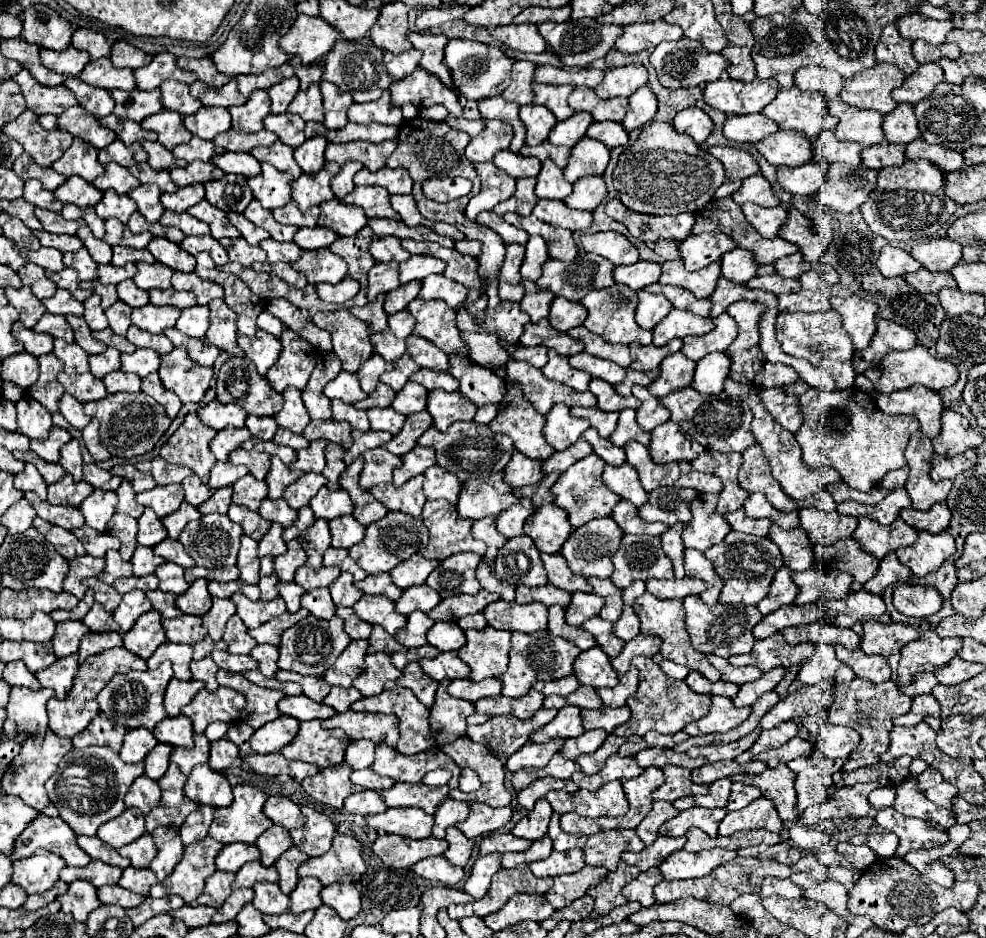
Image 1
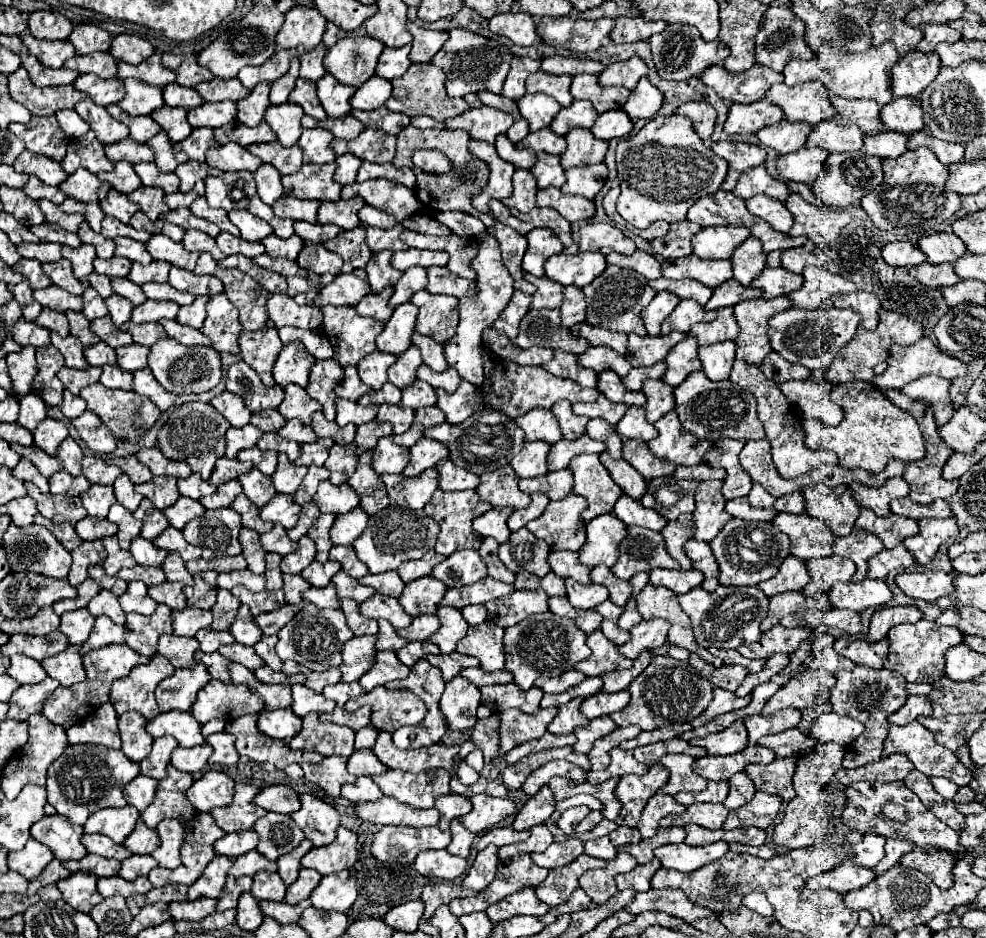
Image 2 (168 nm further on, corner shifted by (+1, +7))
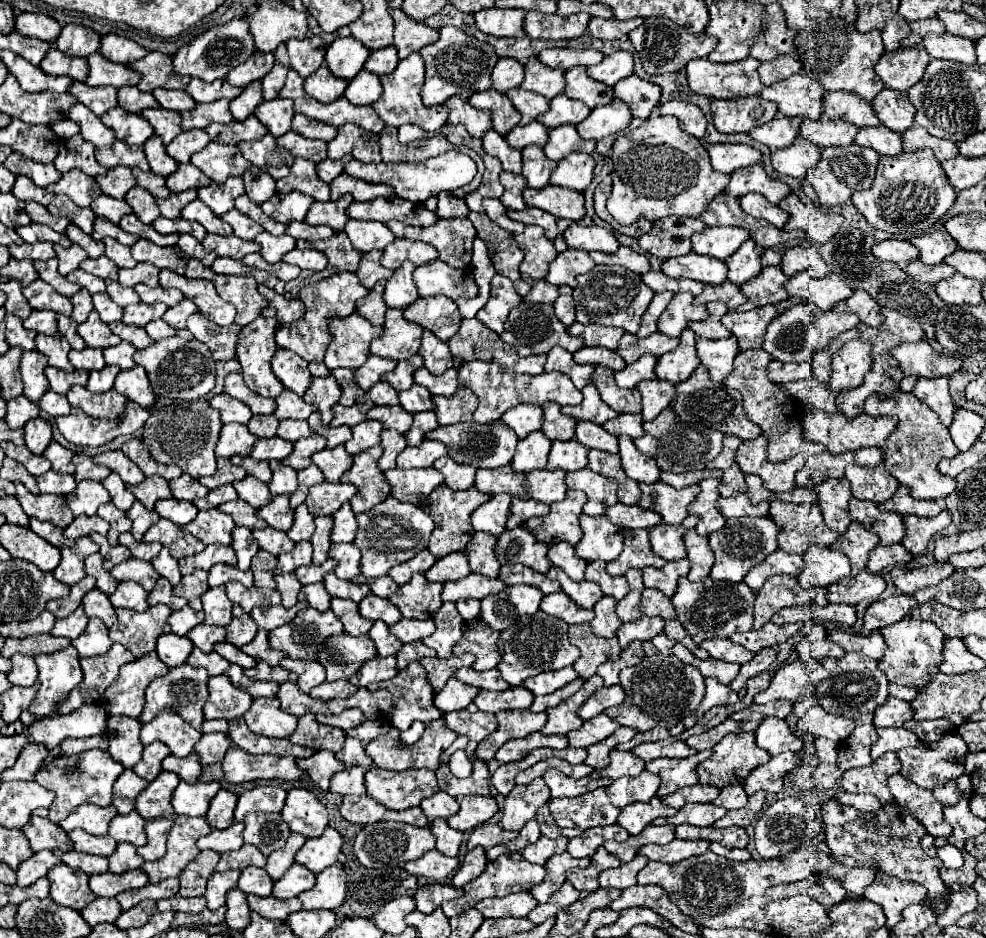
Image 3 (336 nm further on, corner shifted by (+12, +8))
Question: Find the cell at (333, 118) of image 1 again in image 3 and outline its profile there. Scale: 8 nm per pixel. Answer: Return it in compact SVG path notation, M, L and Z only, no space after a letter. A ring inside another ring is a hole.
M322 64L314 74L304 80L304 90L308 96L316 98L318 102L334 102L338 100L348 86L348 80L340 80L328 72L328 66Z

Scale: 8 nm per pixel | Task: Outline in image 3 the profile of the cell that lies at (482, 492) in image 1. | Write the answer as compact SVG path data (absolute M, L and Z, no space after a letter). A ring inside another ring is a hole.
M502 466L502 468L492 468L492 470L478 470L476 472L476 488L484 494L500 494L508 492L518 498L528 498L528 488L526 488L526 474L512 472L512 466Z

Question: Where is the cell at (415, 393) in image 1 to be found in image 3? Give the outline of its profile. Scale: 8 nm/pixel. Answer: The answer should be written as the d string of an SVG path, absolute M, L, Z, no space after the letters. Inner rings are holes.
M414 384L410 390L406 392L400 392L400 406L408 412L422 412L422 410L434 410L436 406L432 404L432 394L424 388L424 386L418 386Z

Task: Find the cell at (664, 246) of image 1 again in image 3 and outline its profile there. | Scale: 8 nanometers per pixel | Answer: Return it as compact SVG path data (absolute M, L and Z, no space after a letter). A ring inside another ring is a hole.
M668 216L656 220L652 230L646 232L638 242L640 248L658 258L674 258L692 252L690 236L704 230L706 224L700 218Z

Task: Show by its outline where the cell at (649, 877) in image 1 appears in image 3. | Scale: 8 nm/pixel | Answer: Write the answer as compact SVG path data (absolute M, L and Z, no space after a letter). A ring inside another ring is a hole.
M636 854L636 858L634 858L632 862L628 862L628 864L622 864L620 868L614 868L614 870L600 872L598 882L600 882L600 886L612 886L612 888L624 890L624 888L636 884L636 874L638 874L646 864L648 864L648 858Z

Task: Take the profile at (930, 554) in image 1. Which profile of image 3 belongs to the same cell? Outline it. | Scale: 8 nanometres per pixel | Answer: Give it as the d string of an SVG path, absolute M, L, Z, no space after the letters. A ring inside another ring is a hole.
M942 510L938 516L934 518L918 518L918 516L904 516L904 524L906 524L906 536L902 540L902 544L906 546L906 550L912 552L912 556L920 556L926 552L926 546L930 542L930 538L944 530L948 524L952 522L952 516L948 510Z

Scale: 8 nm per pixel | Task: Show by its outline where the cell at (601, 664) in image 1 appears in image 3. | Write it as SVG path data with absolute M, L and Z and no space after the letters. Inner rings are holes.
M574 624L568 628L570 642L580 650L580 658L574 662L574 670L584 680L596 674L596 668L606 660L618 660L622 648L618 646L616 636L614 638L598 638L590 624Z

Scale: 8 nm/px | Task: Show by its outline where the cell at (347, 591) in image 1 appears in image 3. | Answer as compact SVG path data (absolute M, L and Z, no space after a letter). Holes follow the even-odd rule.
M328 572L324 576L324 586L328 590L330 596L338 596L338 598L346 598L346 600L352 600L352 602L360 602L364 596L370 594L370 588L368 584L354 584L354 582L348 582L348 580L340 580L334 572Z

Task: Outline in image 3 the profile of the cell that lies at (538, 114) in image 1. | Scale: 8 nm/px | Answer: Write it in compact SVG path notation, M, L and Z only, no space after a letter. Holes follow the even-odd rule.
M512 88L506 92L506 96L512 100L514 108L522 114L522 120L520 124L528 124L528 122L534 122L540 114L544 114L548 108L550 108L550 100L540 96L540 94L532 94L532 92L526 92L522 88Z

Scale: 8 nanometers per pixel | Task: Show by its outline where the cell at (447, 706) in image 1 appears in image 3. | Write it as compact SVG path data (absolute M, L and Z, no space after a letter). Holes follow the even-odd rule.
M450 678L442 688L442 692L438 692L438 696L434 698L434 706L444 714L462 710L476 698L478 692L480 690L476 686L468 686L456 678Z

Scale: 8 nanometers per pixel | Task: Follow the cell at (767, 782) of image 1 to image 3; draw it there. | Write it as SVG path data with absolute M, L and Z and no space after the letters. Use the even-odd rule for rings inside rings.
M782 752L778 756L772 756L770 762L758 766L746 778L746 784L744 784L746 794L752 796L758 790L780 792L782 790L782 784L784 784L784 776L792 768L796 768L796 766L800 766L800 756L794 754L794 752Z

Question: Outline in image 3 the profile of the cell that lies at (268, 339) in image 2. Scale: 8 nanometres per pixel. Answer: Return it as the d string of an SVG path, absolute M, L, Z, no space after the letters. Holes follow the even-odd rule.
M258 318L240 330L236 344L236 358L242 364L240 374L246 386L264 398L276 398L284 390L284 384L270 368L270 360L278 350L274 342L276 326L274 318Z

